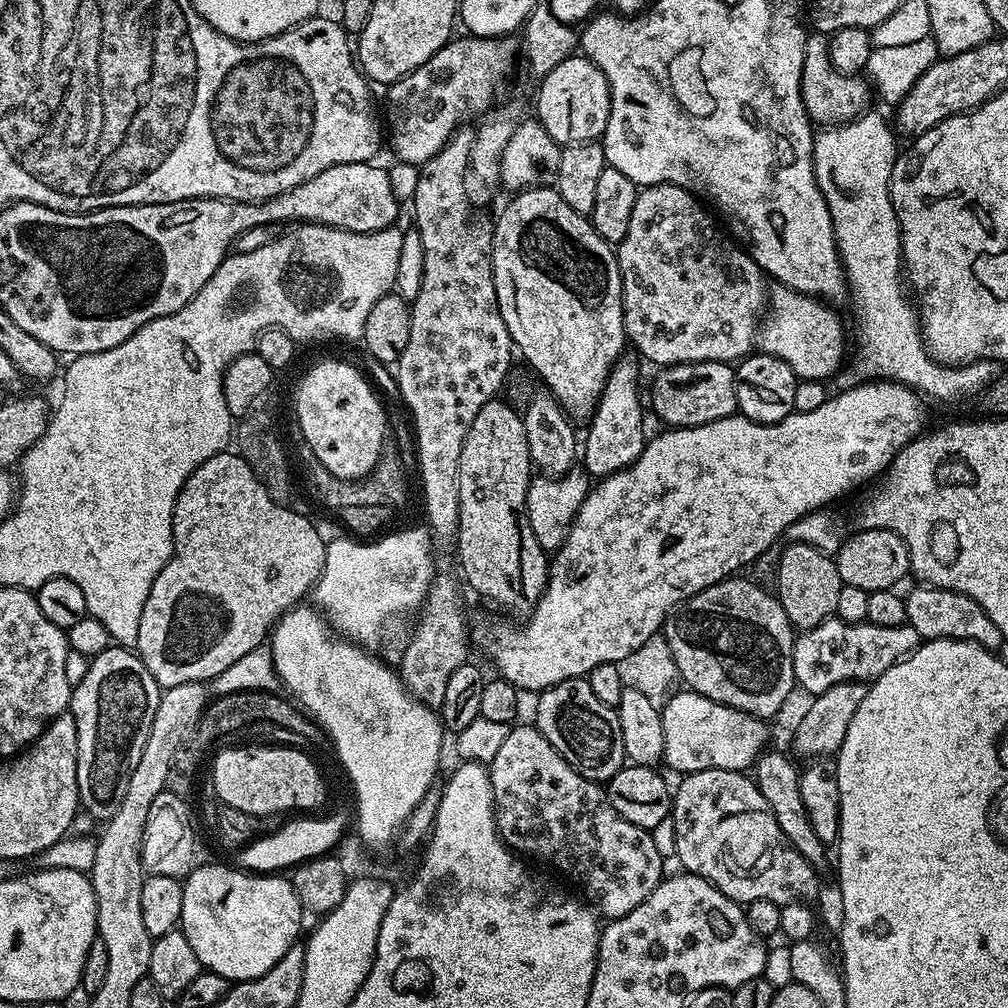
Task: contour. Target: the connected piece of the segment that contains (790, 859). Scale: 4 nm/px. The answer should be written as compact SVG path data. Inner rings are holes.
M702 770L701 772L689 772L680 780L680 785L675 795L672 797L672 815L670 817L670 831L674 834L674 842L676 843L675 859L680 860L680 864L685 873L693 876L700 876L706 882L710 882L722 894L726 894L731 900L735 900L741 906L747 906L755 900L765 900L766 902L774 902L778 905L799 904L801 902L812 902L812 899L820 892L820 880L816 877L817 869L806 862L806 858L802 858L802 854L798 854L798 850L794 850L794 846L790 846L790 838L786 838L786 834L782 834L782 826L778 826L778 822L774 818L774 814L768 811L768 803L766 798L762 798L762 794L756 788L756 781L751 775L735 772L734 770Z

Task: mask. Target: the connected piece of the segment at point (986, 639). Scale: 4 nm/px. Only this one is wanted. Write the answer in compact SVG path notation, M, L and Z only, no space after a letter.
M916 586L912 593L907 593L904 605L908 615L907 624L914 626L918 634L925 641L929 640L972 640L975 644L981 644L983 648L999 649L1000 643L1005 643L1006 637L994 622L966 594L951 592L945 588L933 588L931 586Z

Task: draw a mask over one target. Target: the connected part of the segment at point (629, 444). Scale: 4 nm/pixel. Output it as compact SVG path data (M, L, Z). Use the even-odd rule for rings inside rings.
M621 354L620 357L616 360L616 365L612 367L610 370L610 374L606 378L606 382L604 383L604 389L602 390L602 394L600 395L600 400L596 404L596 410L592 413L590 419L587 421L586 427L588 427L588 437L583 437L582 440L582 468L583 471L587 472L589 477L592 478L603 478L609 476L610 474L614 474L615 472L621 472L623 468L630 468L632 463L638 458L638 454L642 454L642 450L644 449L646 443L646 435L644 436L644 408L646 412L646 404L640 401L640 364L641 361L637 359L635 355L628 356L629 354Z

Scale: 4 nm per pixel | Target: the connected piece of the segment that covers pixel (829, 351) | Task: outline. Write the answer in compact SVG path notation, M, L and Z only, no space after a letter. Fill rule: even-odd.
M783 286L773 287L766 300L766 308L761 322L760 330L756 333L755 347L759 351L770 354L774 358L782 358L794 370L794 374L801 380L827 381L840 368L844 360L844 324L835 312L835 307L829 306L825 301L815 297L796 292L792 288Z

